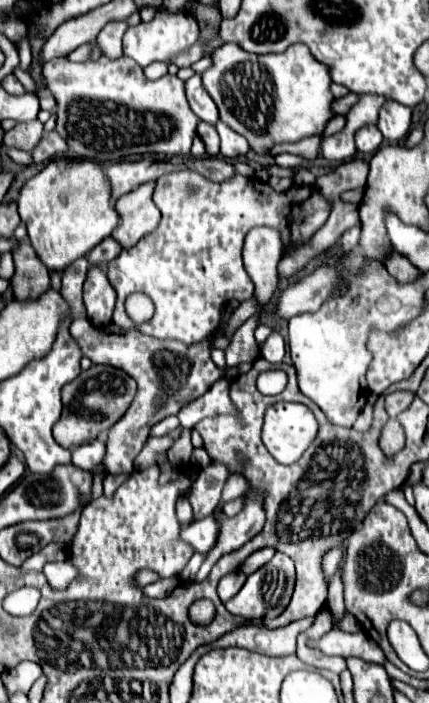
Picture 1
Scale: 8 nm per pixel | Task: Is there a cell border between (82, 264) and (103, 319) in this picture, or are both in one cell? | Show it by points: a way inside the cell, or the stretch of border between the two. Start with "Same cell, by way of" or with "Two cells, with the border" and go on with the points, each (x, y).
Two cells, with the border (86, 316), (86, 309), (83, 305), (83, 285), (88, 273), (89, 263)

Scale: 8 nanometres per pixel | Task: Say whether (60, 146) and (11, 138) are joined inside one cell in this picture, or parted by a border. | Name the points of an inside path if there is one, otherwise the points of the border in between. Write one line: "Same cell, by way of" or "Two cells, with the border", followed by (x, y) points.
Two cells, with the border (29, 153), (31, 152), (31, 149), (34, 149), (38, 145), (38, 142), (40, 142), (40, 138), (42, 138), (42, 134), (45, 131)

